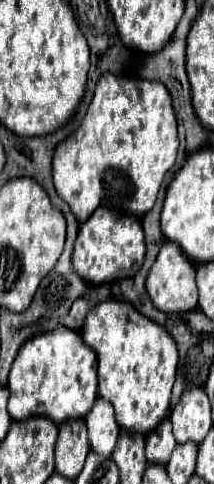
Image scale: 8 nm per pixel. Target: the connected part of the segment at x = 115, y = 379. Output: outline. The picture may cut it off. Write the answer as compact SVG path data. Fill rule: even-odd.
M126 301L98 303L86 317L82 339L98 355L98 395L108 399L122 429L148 435L170 411L178 349L172 335Z

